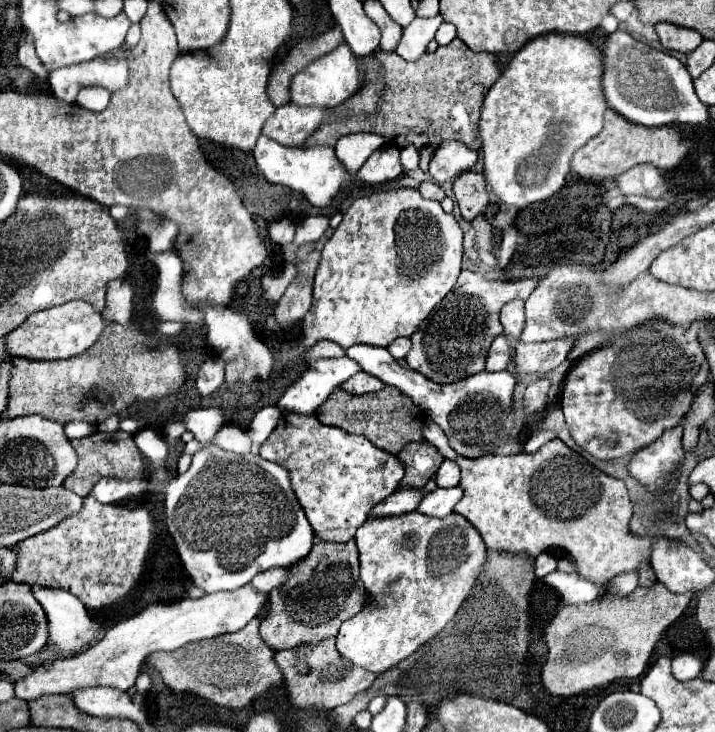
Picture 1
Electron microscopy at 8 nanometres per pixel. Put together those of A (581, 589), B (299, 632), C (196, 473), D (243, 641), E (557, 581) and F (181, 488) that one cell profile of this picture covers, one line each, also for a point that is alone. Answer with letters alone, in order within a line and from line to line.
A E
B
C F
D

